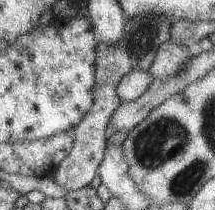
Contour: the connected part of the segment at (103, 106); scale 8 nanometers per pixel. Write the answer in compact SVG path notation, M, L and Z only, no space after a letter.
M157 16L136 17L126 20L125 35L114 46L99 44L96 47L95 83L92 87L93 105L88 114L74 127L75 143L69 155L52 171L55 183L66 192L72 192L89 186L93 177L98 174L98 167L104 158L108 137L106 128L112 119L113 112L122 102L116 92L121 78L131 68L148 70L154 60L157 48L162 43L170 41L171 23Z

